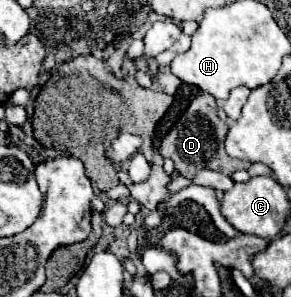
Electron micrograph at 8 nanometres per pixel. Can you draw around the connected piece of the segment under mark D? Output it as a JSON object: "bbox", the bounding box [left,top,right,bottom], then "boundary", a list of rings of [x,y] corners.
{"bbox":[159,93,249,179],"boundary":[[[209,93],[197,95],[187,111],[177,119],[173,129],[167,133],[167,137],[161,141],[159,153],[163,157],[169,157],[175,163],[175,171],[181,177],[193,179],[193,175],[201,169],[215,169],[225,175],[233,175],[237,169],[249,169],[249,161],[233,159],[225,153],[225,135],[227,135],[227,123],[219,119],[217,115],[217,103]]]}

